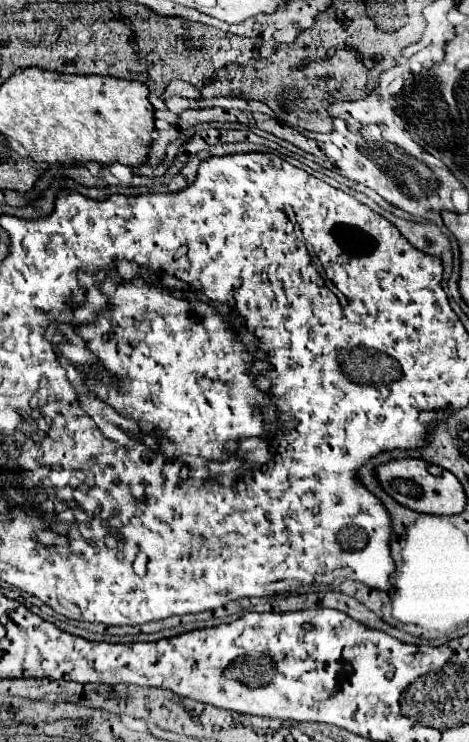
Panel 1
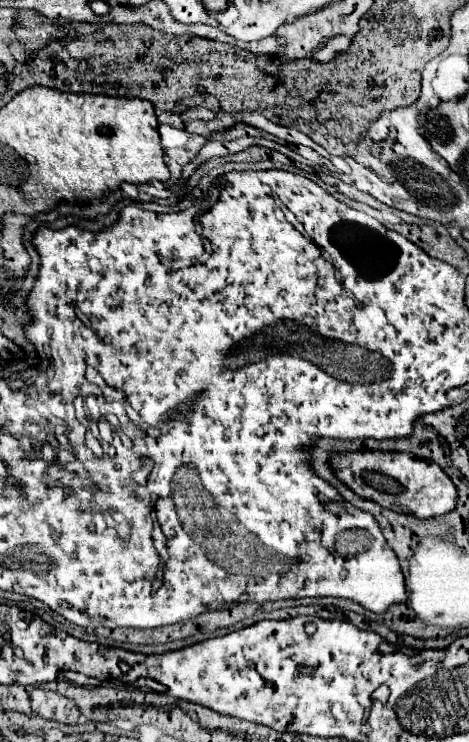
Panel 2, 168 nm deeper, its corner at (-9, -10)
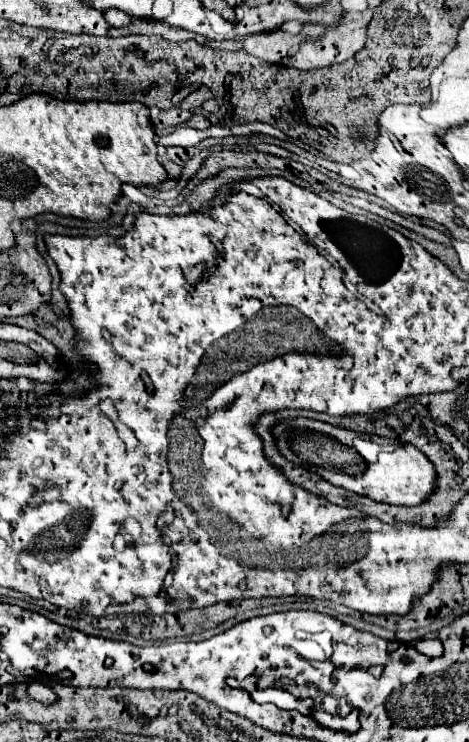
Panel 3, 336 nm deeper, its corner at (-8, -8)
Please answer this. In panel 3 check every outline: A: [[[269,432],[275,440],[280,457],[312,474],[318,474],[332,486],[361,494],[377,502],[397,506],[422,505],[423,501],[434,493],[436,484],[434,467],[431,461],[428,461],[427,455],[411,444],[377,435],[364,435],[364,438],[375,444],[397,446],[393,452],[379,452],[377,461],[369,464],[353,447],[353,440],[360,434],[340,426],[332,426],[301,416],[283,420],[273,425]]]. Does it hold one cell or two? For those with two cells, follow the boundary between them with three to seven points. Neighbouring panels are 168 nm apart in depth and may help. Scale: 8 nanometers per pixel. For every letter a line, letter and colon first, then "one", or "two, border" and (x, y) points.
A: one

